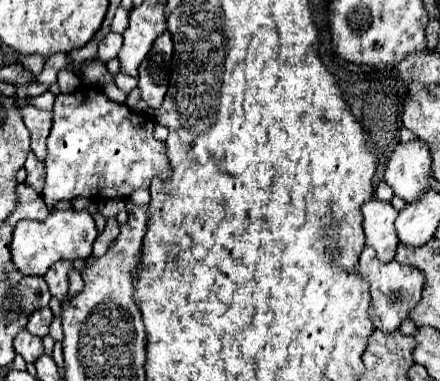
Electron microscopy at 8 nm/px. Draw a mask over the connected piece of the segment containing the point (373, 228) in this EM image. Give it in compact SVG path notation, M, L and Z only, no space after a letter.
M370 199L362 205L364 213L364 235L366 235L366 245L376 251L376 257L380 261L392 261L396 255L398 247L398 235L394 229L394 221L398 211L384 201Z

